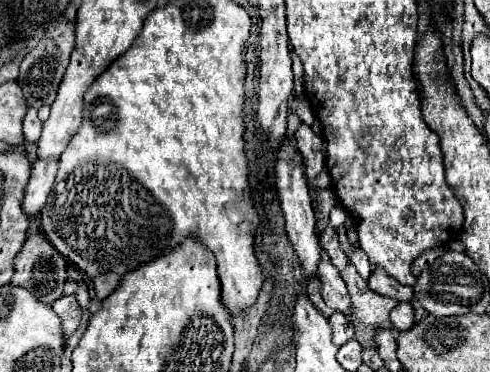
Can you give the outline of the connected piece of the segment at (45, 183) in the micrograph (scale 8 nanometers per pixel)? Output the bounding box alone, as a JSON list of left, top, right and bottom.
[23,160,57,218]

